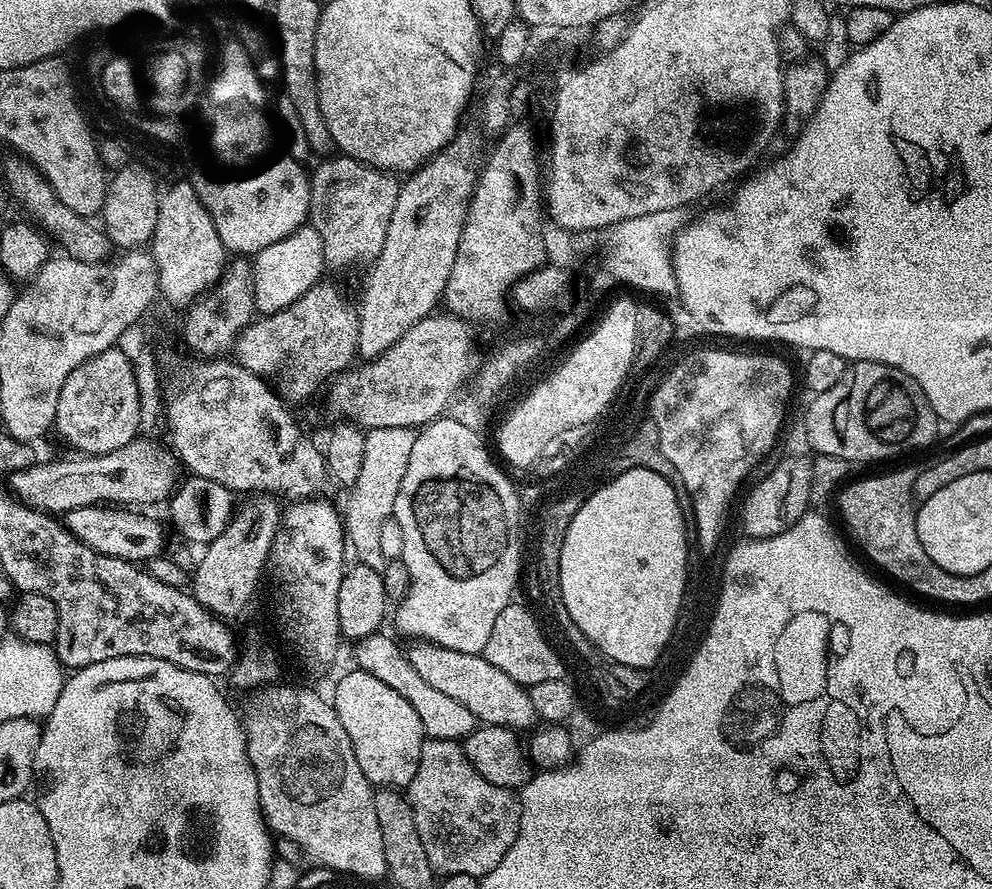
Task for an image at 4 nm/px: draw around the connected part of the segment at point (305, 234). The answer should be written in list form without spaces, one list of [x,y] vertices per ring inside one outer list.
[[[311,226],[299,228],[294,234],[282,238],[282,242],[274,242],[274,246],[266,246],[266,250],[256,253],[252,267],[257,313],[277,312],[290,306],[290,302],[298,302],[306,290],[321,283],[323,272],[326,272],[326,265],[322,238],[318,238],[318,230]]]

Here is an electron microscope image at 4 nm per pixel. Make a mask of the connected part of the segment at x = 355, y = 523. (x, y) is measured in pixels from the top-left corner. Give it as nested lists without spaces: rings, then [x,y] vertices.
[[[376,427],[365,431],[362,469],[354,488],[349,491],[346,508],[342,510],[345,537],[354,544],[356,560],[378,573],[385,570],[388,561],[382,542],[384,528],[395,513],[398,489],[406,474],[416,433],[415,429],[406,427]]]

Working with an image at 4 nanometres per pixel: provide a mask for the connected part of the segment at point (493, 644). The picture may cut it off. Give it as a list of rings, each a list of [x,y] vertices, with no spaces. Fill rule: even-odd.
[[[513,602],[500,611],[498,618],[494,618],[494,630],[490,630],[490,642],[486,642],[482,655],[517,684],[531,686],[538,682],[565,679],[566,664],[563,659],[558,662],[544,662],[544,648],[553,647],[553,641],[544,636],[539,622],[532,617],[531,610],[523,608],[519,602]],[[542,664],[556,664],[556,666],[542,668]]]

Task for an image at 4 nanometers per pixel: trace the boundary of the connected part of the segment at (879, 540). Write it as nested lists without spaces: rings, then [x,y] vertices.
[[[900,468],[897,472],[884,472],[881,476],[868,476],[865,480],[845,483],[839,489],[840,512],[848,523],[850,531],[856,535],[864,552],[885,572],[893,576],[900,584],[905,584],[912,592],[925,596],[928,600],[937,600],[940,606],[950,606],[954,600],[972,600],[976,592],[968,592],[968,580],[956,580],[958,574],[942,570],[926,554],[918,538],[914,517],[914,485],[916,472],[913,469]]]

